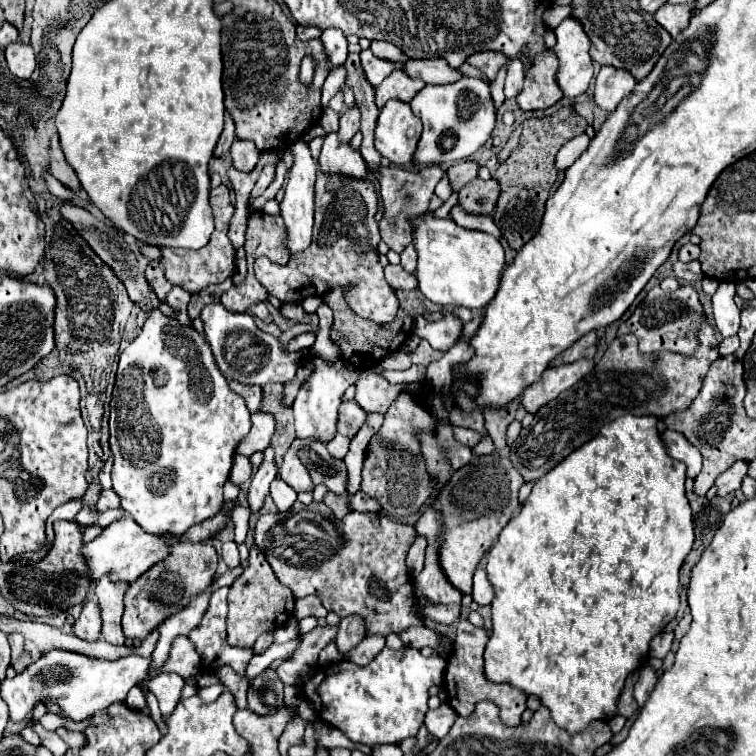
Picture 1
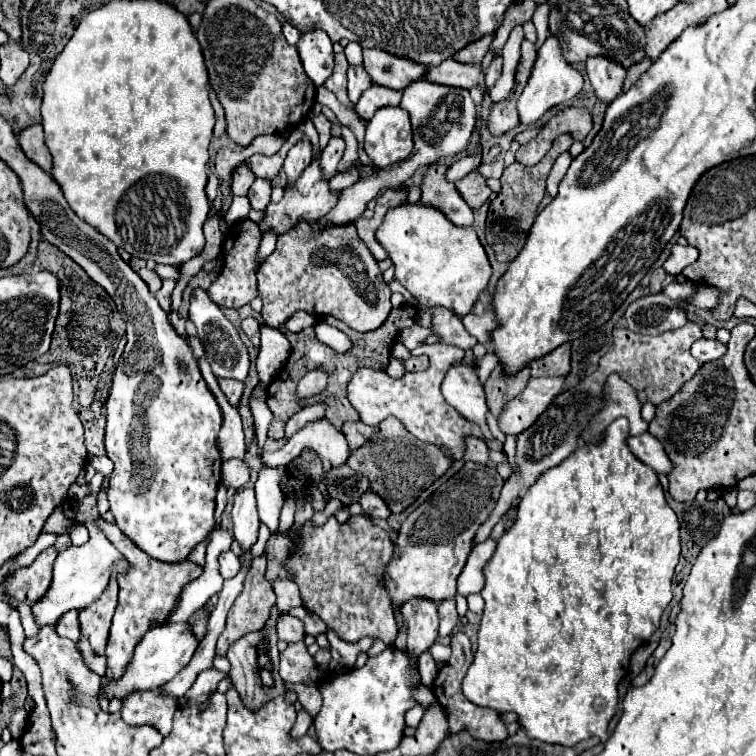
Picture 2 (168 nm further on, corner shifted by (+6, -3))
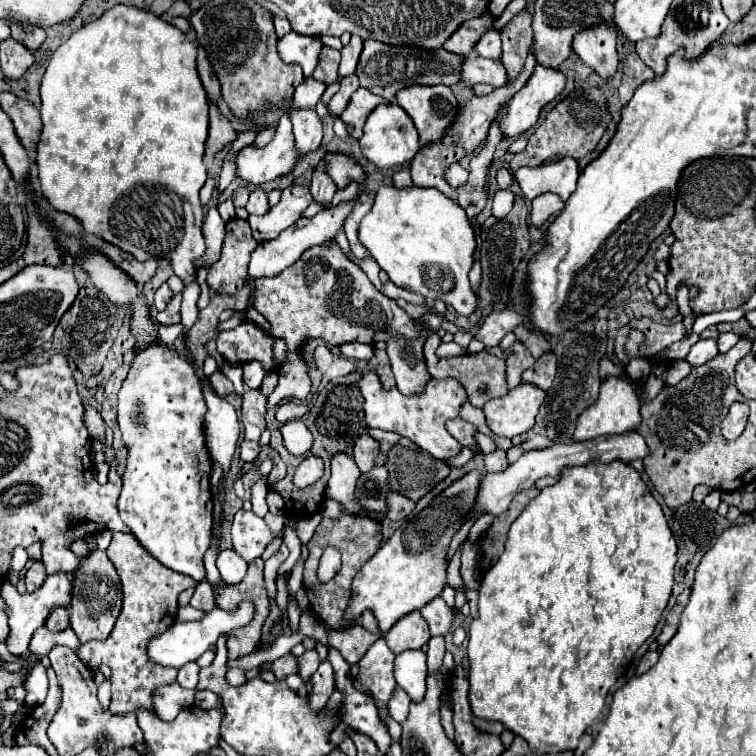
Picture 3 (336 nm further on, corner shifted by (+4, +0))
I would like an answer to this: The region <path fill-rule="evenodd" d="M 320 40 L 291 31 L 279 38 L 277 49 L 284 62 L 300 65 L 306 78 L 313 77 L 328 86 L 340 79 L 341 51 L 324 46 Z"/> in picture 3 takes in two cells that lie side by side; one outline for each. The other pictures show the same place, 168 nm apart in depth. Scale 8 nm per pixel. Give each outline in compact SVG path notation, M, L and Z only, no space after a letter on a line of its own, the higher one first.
M291 31L279 38L277 43L278 54L284 62L297 64L302 67L303 75L311 77L318 67L319 56L324 43L320 37L300 35Z
M324 46L319 56L319 63L314 74L311 76L316 81L332 85L336 83L339 76L339 65L341 63L341 51L333 49L332 47Z

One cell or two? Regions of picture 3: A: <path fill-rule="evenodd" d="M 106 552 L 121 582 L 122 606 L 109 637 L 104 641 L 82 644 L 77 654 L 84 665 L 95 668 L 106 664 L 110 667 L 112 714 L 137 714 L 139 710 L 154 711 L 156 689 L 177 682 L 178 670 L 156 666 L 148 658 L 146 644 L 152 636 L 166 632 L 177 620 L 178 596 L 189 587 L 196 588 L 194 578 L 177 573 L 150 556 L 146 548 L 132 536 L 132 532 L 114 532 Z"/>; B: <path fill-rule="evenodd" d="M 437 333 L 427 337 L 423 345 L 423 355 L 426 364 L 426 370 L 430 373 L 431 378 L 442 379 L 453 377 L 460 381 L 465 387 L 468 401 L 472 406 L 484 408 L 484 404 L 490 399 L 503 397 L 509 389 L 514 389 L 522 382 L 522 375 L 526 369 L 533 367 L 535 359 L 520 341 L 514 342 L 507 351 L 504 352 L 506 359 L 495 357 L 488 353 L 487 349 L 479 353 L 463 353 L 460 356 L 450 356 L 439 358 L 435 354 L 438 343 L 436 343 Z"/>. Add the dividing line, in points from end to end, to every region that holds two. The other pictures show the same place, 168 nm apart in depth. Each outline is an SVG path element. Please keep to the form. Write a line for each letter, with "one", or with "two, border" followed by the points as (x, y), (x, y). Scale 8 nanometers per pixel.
A: one
B: two, border (505, 360), (504, 378), (508, 389)

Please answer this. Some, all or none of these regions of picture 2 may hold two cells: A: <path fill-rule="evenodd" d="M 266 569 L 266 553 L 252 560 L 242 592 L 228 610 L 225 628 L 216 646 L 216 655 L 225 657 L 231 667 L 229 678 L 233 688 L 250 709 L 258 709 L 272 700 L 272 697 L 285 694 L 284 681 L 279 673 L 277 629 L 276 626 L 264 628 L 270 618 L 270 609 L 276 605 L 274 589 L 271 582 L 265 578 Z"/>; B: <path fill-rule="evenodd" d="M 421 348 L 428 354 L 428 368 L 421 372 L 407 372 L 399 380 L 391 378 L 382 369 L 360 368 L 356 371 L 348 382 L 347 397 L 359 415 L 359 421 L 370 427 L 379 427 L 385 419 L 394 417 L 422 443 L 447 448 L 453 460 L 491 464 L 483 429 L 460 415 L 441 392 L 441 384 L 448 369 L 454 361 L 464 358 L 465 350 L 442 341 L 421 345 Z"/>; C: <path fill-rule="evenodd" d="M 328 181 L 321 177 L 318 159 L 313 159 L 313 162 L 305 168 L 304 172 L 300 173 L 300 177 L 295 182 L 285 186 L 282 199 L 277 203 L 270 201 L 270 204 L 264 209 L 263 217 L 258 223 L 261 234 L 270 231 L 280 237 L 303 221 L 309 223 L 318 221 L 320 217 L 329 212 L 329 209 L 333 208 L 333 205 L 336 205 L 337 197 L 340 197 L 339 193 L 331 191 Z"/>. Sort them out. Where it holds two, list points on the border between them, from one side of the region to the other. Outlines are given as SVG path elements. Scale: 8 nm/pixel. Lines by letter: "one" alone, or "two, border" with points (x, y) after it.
A: two, border (263, 628), (239, 637), (224, 652), (225, 656)
B: two, border (483, 441), (469, 436), (464, 441), (463, 458)
C: one

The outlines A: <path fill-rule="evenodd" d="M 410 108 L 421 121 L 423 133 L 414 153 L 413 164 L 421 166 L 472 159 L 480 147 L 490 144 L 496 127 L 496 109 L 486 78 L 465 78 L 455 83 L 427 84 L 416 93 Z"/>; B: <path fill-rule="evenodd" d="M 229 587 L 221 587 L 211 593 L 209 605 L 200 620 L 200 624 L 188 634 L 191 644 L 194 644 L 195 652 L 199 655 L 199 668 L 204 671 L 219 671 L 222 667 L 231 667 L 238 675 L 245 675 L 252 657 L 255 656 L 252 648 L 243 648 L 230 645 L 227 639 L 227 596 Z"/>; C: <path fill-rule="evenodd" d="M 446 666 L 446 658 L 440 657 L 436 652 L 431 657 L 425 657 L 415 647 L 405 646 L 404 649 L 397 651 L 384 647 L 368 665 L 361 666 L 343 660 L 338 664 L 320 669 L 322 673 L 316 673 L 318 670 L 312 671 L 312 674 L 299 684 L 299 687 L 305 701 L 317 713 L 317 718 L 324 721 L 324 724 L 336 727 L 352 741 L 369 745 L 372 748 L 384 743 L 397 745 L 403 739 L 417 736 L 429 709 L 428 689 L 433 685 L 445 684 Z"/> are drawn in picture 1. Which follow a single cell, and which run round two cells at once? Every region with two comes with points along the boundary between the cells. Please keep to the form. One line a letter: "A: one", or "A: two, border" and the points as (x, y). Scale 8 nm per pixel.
A: one
B: one
C: one

